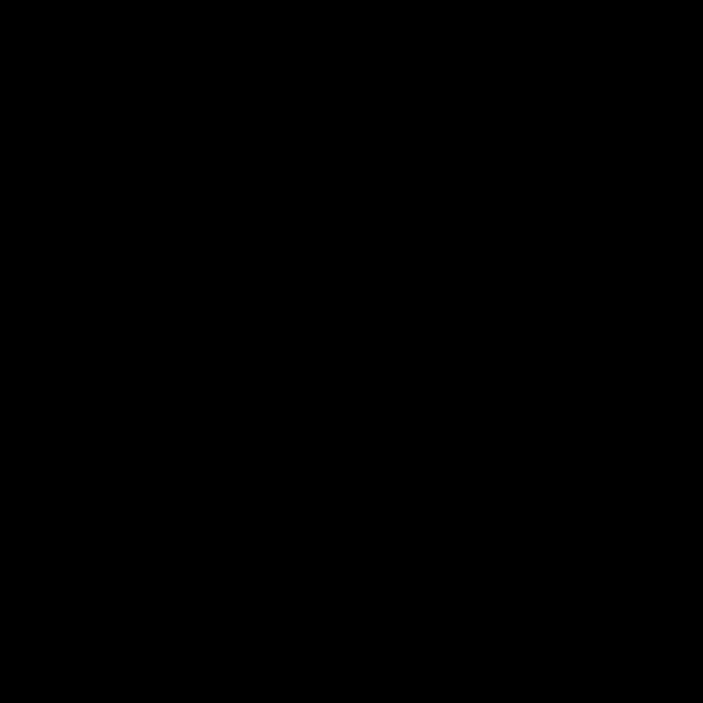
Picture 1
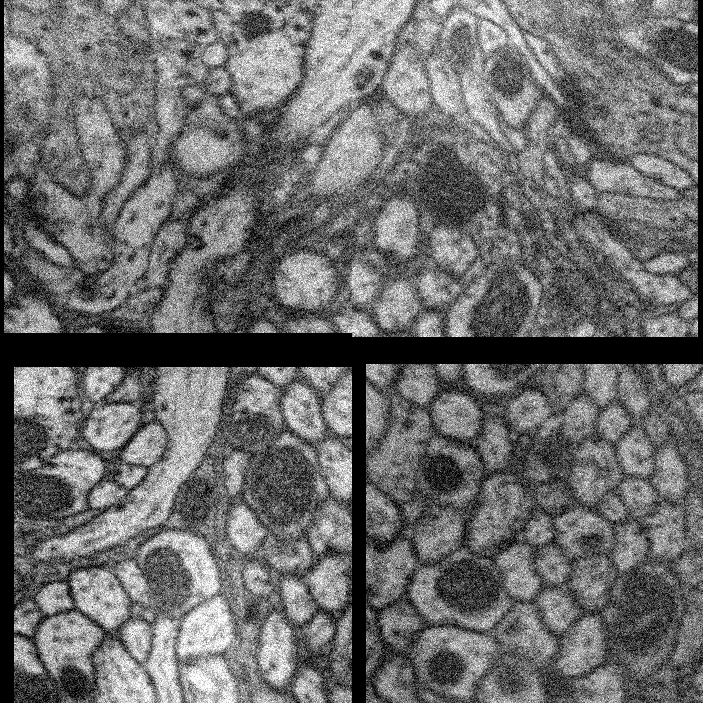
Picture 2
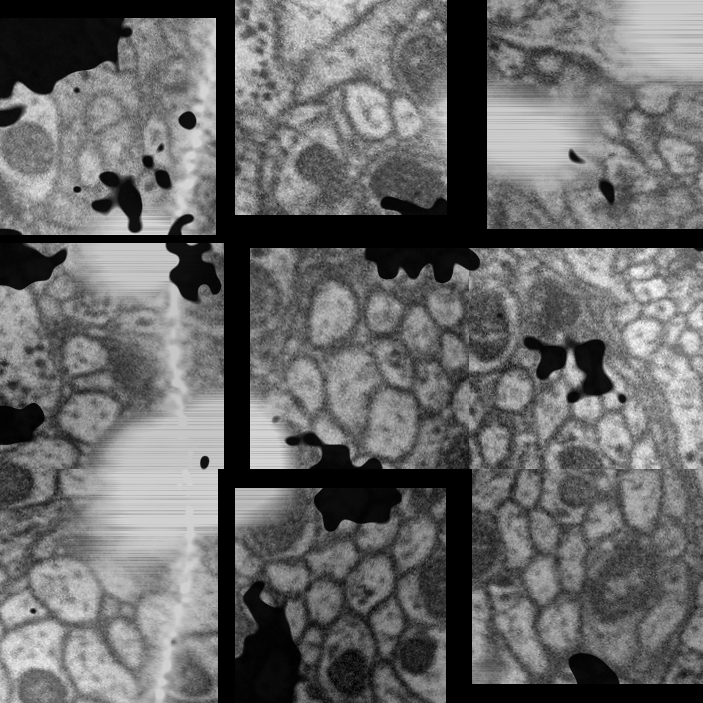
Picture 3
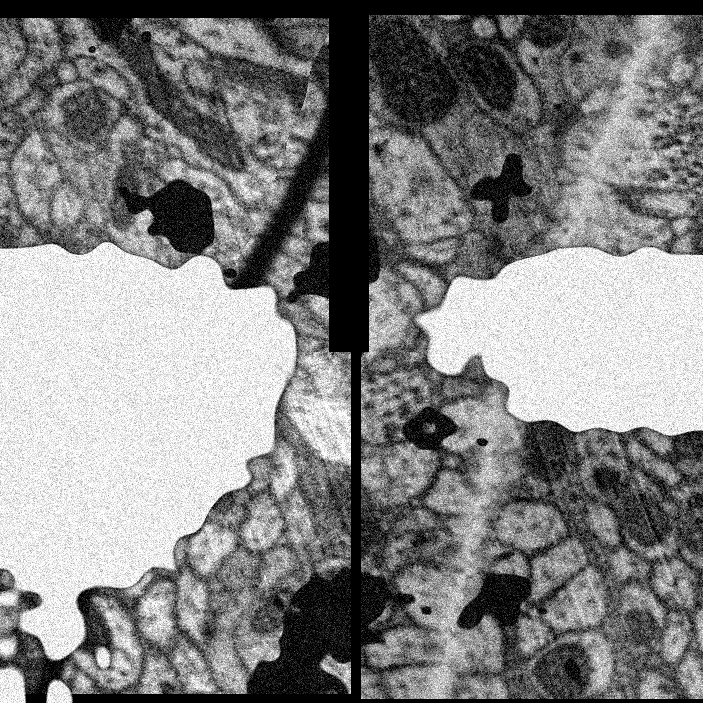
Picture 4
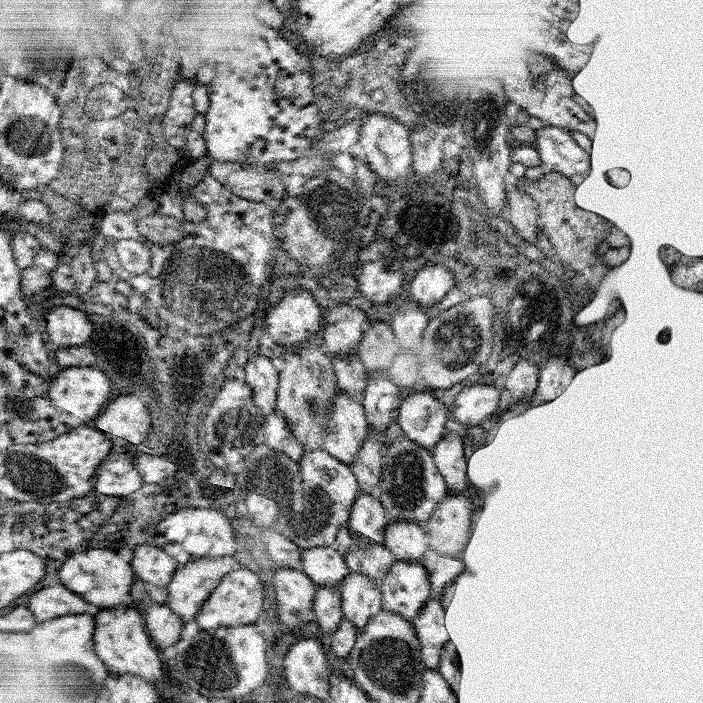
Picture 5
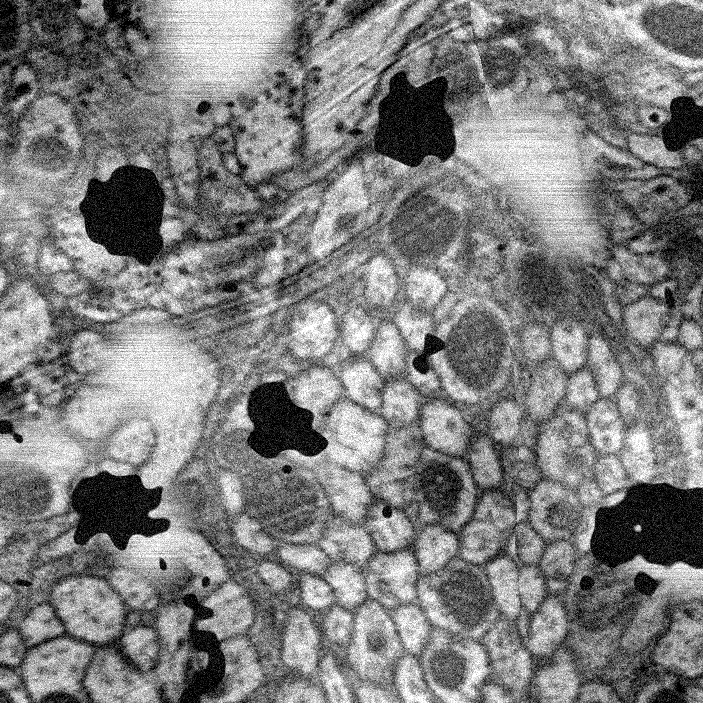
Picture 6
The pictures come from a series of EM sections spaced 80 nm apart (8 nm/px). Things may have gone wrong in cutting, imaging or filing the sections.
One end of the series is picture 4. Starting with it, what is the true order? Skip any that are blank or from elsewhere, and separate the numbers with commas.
4, 5, 3, 6, 2

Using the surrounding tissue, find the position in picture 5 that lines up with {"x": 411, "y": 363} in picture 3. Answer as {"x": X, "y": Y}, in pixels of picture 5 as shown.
{"x": 364, "y": 365}

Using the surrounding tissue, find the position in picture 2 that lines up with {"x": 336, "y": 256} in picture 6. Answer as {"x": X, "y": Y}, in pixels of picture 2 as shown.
{"x": 348, "y": 213}

